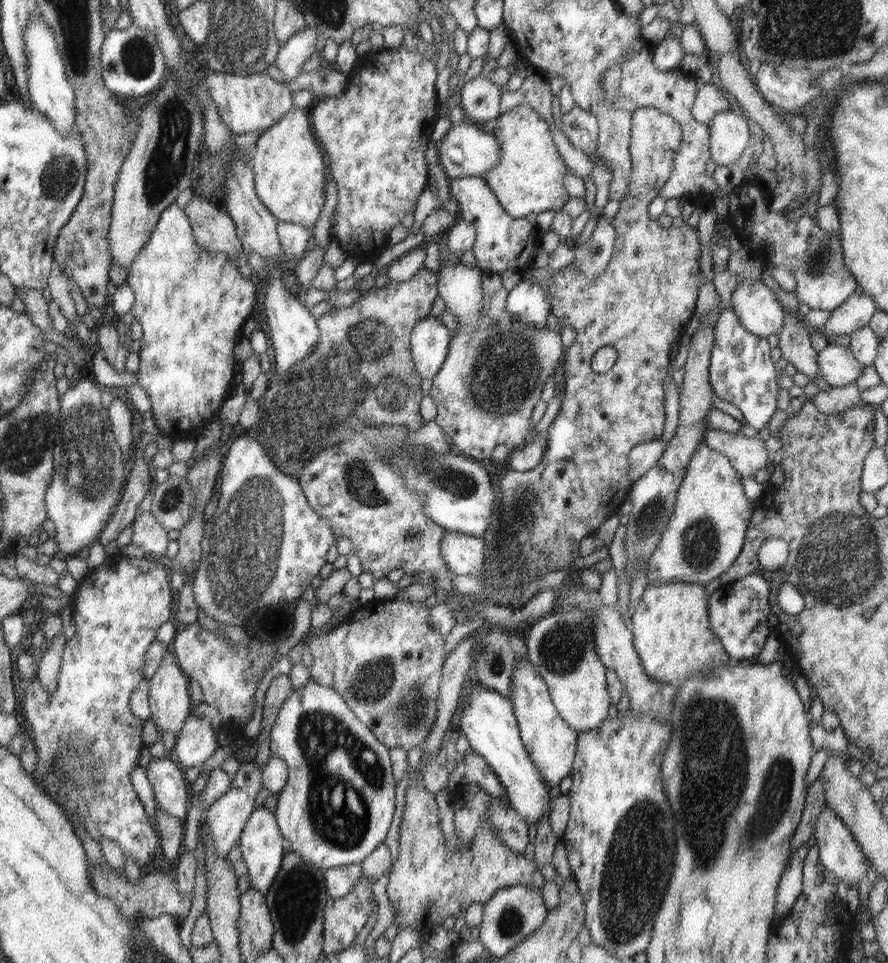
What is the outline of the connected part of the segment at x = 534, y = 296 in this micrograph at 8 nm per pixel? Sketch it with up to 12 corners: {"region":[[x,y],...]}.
{"region":[[532,267],[508,291],[518,322],[546,327],[548,302]]}

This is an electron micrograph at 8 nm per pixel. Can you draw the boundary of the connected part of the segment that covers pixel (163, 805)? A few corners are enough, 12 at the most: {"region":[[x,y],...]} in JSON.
{"region":[[173,756],[152,758],[144,769],[160,810],[184,824],[185,770]]}

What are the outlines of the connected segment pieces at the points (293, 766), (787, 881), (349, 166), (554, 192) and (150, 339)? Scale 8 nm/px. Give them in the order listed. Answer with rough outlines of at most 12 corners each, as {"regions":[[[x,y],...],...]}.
{"regions":[[[312,678],[270,750],[288,848],[322,870],[386,840],[389,746]],[[808,846],[798,848],[778,888],[778,920],[789,914],[802,892]],[[434,43],[310,107],[329,234],[375,263],[428,182]],[[522,104],[482,177],[514,218],[570,200],[550,124]],[[174,201],[125,280],[160,433],[226,401],[256,288]]]}

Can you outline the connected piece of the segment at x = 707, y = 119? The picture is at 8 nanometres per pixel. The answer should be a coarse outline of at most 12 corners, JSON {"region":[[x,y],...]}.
{"region":[[700,83],[692,108],[697,122],[710,125],[734,107],[724,89]]}

